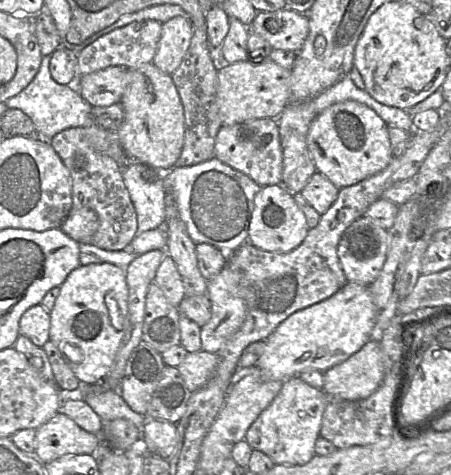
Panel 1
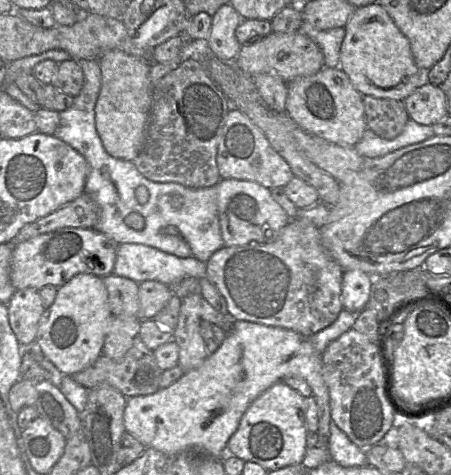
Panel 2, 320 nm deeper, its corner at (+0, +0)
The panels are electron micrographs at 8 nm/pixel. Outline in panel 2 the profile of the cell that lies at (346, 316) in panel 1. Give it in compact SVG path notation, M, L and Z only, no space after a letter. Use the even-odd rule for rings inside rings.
M243 320L234 321L219 348L209 354L198 367L185 372L177 381L153 394L128 398L123 417L125 431L133 435L146 448L151 447L164 453L174 454L193 450L215 458L224 458L227 455L228 440L236 431L249 405L284 377L302 378L310 386L318 414L316 447L327 448L331 417L329 391L322 374L322 354L314 348L308 337L293 330Z

